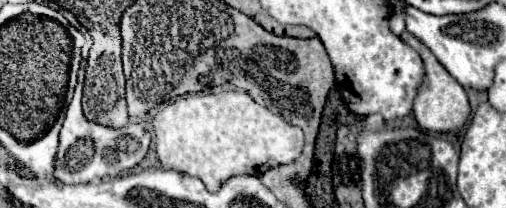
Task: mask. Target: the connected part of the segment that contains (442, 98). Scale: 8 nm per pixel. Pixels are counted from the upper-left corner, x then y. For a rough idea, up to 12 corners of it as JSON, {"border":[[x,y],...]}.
{"border":[[416,36],[424,84],[414,118],[426,132],[458,132],[470,120],[466,90]]}

